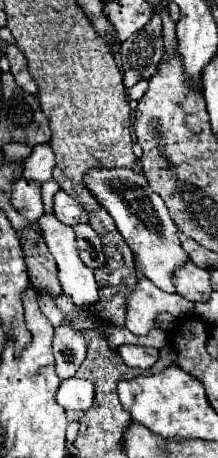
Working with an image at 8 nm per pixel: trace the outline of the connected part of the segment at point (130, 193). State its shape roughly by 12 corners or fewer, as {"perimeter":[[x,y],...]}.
{"perimeter":[[93,169],[85,187],[159,289],[189,255],[145,173]]}

